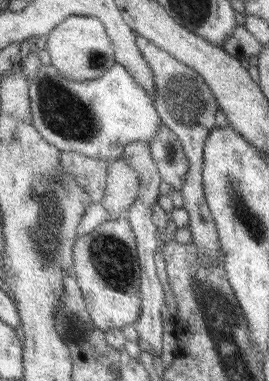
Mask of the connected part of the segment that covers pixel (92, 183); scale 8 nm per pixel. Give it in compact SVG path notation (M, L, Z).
M71 151L60 152L58 159L64 172L88 195L90 205L99 203L103 196L108 161L90 159Z

